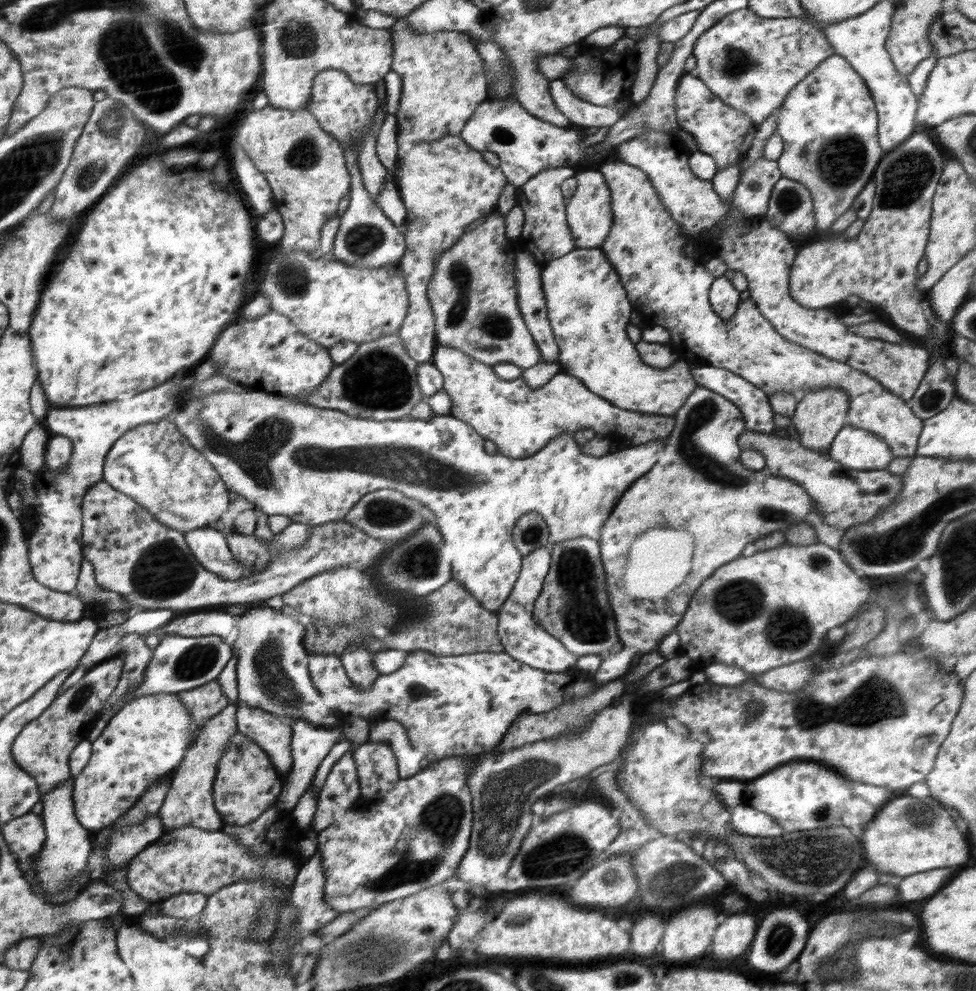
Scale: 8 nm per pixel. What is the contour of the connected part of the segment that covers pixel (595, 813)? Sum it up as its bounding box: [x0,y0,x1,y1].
[485,800,620,894]

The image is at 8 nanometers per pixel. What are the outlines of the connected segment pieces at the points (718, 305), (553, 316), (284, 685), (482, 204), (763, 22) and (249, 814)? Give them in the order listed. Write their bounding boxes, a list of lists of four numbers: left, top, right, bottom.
[[709,277,740,320],[541,247,697,416],[213,605,340,728],[397,135,508,363],[693,8,834,126],[212,730,283,826]]

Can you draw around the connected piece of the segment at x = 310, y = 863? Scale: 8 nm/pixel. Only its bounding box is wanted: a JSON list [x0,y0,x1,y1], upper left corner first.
[289,854,339,936]

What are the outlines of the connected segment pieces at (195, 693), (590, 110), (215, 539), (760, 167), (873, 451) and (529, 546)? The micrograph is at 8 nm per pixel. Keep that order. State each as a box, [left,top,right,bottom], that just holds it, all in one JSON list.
[[175,678,229,750],[549,79,632,129],[185,526,251,580],[730,156,782,218],[826,424,893,471],[512,512,553,557]]

